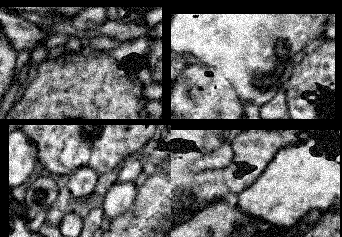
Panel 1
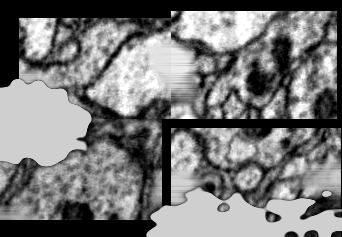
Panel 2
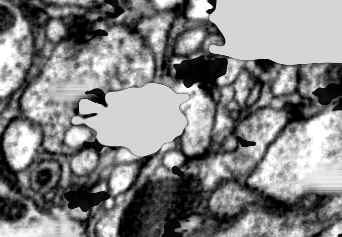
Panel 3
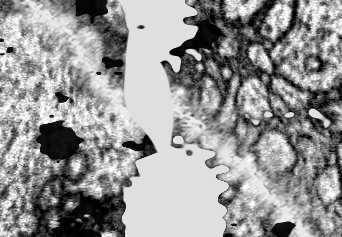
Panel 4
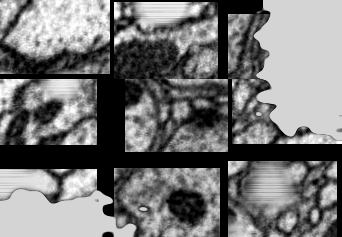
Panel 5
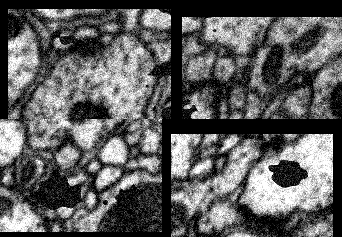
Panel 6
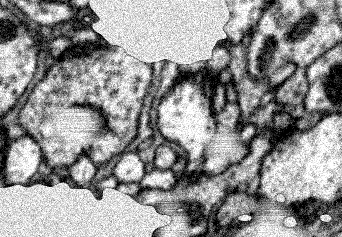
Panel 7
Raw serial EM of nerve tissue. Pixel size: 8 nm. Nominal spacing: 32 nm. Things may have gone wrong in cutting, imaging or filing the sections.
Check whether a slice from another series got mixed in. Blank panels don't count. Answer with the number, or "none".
4

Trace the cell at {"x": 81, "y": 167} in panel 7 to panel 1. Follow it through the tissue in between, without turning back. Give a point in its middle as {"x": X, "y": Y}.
{"x": 84, "y": 181}

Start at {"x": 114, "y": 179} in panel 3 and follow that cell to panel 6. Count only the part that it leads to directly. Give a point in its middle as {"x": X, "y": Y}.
{"x": 107, "y": 176}

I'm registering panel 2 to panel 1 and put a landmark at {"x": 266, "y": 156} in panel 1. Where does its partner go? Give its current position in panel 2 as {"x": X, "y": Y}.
{"x": 112, "y": 50}

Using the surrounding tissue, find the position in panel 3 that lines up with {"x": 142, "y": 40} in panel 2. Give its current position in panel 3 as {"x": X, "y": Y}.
{"x": 300, "y": 128}

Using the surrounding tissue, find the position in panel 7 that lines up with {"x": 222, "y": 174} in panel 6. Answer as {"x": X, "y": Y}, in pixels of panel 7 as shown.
{"x": 237, "y": 168}

